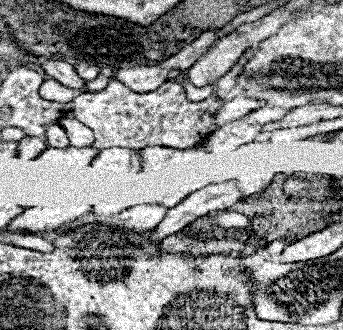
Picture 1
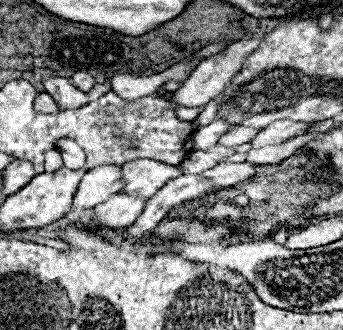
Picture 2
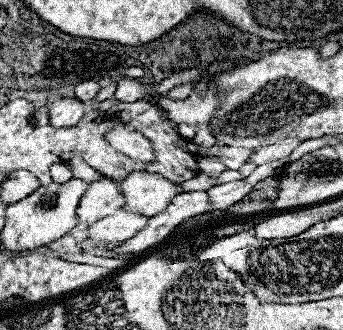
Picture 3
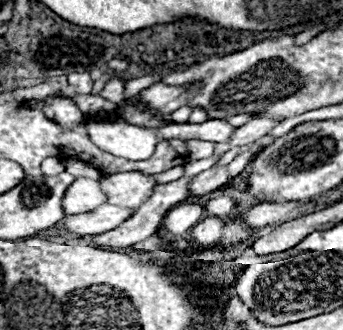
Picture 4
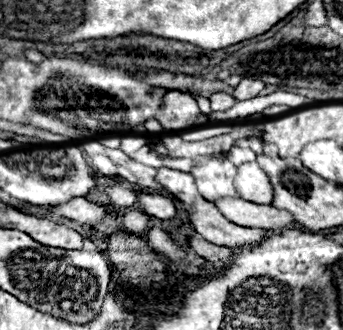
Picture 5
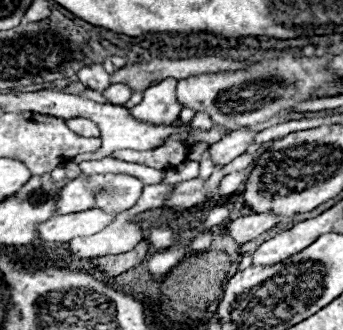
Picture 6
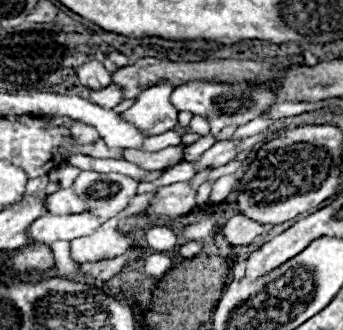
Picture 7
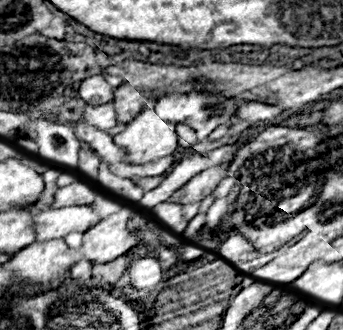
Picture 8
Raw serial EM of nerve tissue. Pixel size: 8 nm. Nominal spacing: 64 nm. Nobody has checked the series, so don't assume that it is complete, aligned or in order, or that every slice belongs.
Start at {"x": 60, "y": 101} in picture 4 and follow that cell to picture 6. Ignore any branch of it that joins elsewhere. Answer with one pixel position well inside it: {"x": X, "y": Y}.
{"x": 84, "y": 127}

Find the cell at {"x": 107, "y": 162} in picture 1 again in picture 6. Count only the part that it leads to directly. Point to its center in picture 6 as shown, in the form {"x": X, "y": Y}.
{"x": 75, "y": 197}

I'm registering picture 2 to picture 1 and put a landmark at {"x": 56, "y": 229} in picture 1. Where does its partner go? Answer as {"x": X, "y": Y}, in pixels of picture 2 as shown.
{"x": 46, "y": 217}

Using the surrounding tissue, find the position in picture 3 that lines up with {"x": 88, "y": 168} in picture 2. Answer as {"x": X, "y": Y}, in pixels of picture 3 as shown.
{"x": 96, "y": 176}

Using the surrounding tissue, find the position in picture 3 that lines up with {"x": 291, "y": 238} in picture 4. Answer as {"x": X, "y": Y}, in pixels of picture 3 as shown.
{"x": 292, "y": 227}

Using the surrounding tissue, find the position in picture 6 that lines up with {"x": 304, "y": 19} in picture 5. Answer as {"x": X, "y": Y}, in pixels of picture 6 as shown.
{"x": 44, "y": 13}

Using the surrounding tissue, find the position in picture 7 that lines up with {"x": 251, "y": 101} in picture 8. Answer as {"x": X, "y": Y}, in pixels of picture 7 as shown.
{"x": 263, "y": 99}

